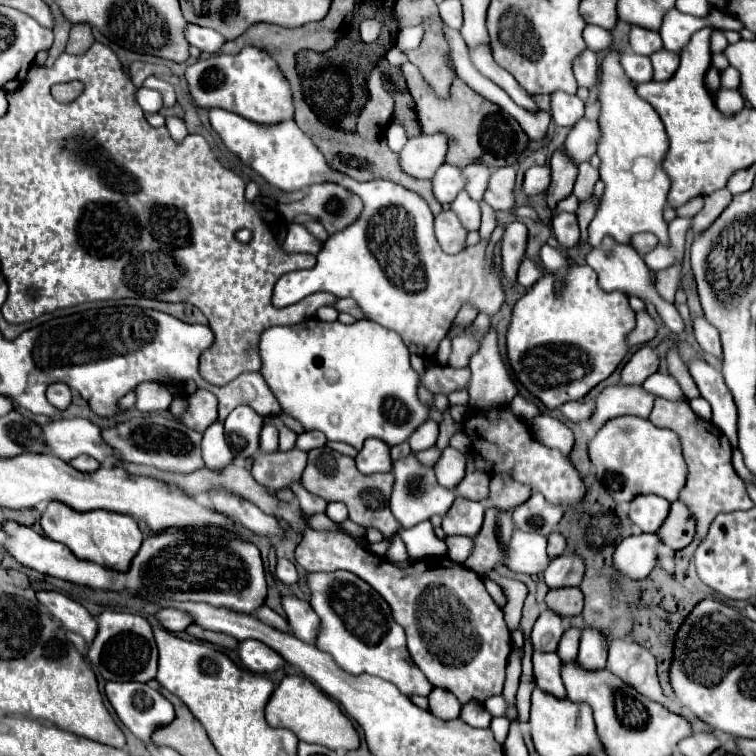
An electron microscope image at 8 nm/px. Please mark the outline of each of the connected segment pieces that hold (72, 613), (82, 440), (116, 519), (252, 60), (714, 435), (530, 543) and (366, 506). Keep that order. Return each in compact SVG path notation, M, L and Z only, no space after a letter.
M39 591L37 599L69 631L79 633L87 643L93 641L93 637L97 633L97 621L95 621L95 617L83 605L75 603L73 599L65 597L63 593L57 593L57 591Z
M57 419L57 421L51 421L51 423L43 425L43 441L47 443L49 451L63 461L71 461L79 455L93 455L99 463L105 463L109 459L109 463L121 465L121 461L115 455L111 455L113 453L111 447L107 447L103 443L99 427L95 423L91 423L89 419Z
M51 501L47 505L41 517L41 527L49 539L67 545L79 559L87 559L105 569L115 569L115 571L129 569L143 541L143 533L139 531L137 521L129 515L103 511L103 509L79 513L61 501Z
M245 47L237 55L219 53L187 67L187 83L197 107L223 107L259 125L275 125L293 119L291 87L271 55L259 47Z
M657 397L653 413L649 415L649 421L653 421L657 427L667 427L681 437L683 455L689 465L689 477L679 495L679 501L685 503L693 511L693 517L697 519L697 535L695 537L703 539L707 535L709 525L715 519L715 515L731 513L731 511L747 511L753 507L743 479L735 473L735 469L731 465L729 441L711 421L699 419L691 411L689 401L667 401L667 399Z
M515 529L505 553L505 567L509 567L515 573L537 575L547 569L549 561L551 557L547 555L545 535L535 535Z
M319 447L319 449L311 449L309 451L309 461L307 467L303 471L301 477L301 485L317 495L323 497L325 501L341 501L347 505L349 509L349 519L365 529L375 527L383 533L383 537L391 537L397 535L397 531L401 529L397 519L391 515L387 503L389 503L389 495L391 495L391 487L393 487L393 475L391 473L373 473L373 475L363 475L359 473L359 469L355 467L355 461L347 455L341 455L329 447Z

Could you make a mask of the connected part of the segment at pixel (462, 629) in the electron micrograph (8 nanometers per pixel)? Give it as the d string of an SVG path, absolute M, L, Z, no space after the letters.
M311 527L305 529L295 557L309 573L345 569L379 591L389 603L395 621L407 633L407 649L413 663L433 687L455 693L461 703L469 699L485 701L503 691L507 657L513 649L511 633L503 621L503 609L495 605L475 571L447 557L427 557L413 561L407 569L399 569L385 561L385 557L359 547L345 533L315 531Z

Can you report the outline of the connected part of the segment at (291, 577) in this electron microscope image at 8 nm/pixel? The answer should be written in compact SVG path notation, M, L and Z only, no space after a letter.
M277 559L277 569L275 575L281 583L285 585L297 585L299 583L299 573L297 567L289 559Z

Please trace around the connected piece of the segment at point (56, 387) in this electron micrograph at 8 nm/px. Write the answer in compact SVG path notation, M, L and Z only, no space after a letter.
M51 383L47 387L47 399L49 399L49 403L55 405L57 409L61 409L61 411L65 411L69 407L71 397L73 397L73 393L71 393L71 389L65 383Z

